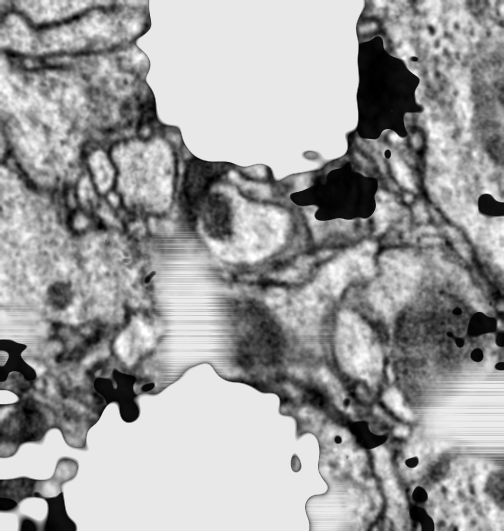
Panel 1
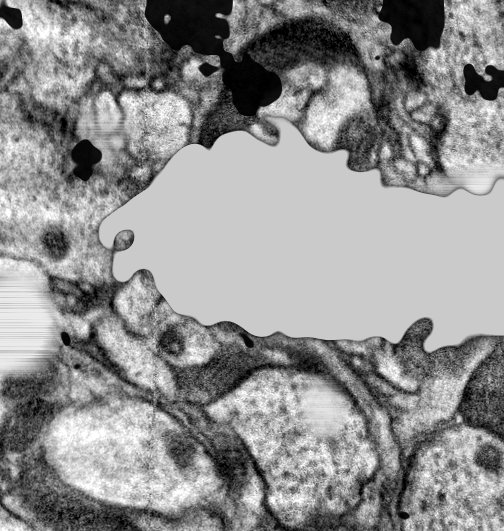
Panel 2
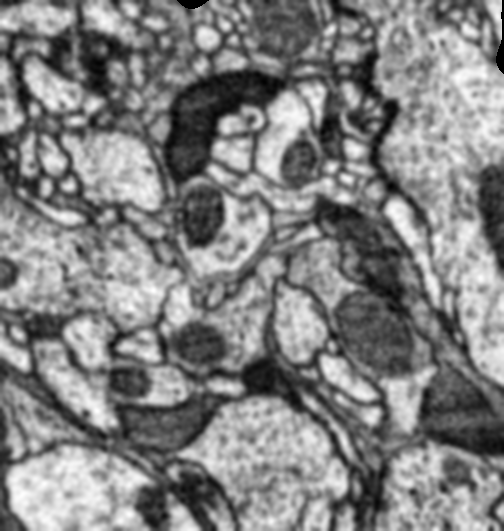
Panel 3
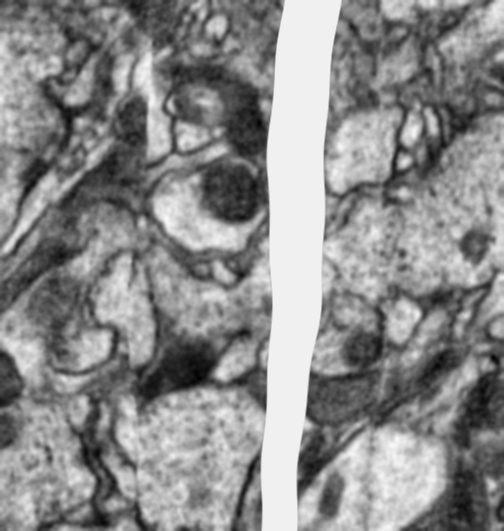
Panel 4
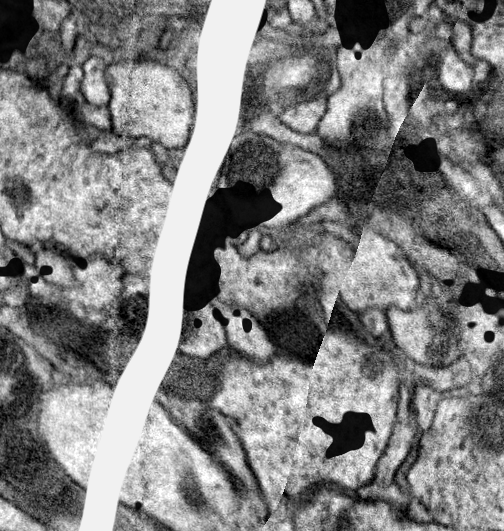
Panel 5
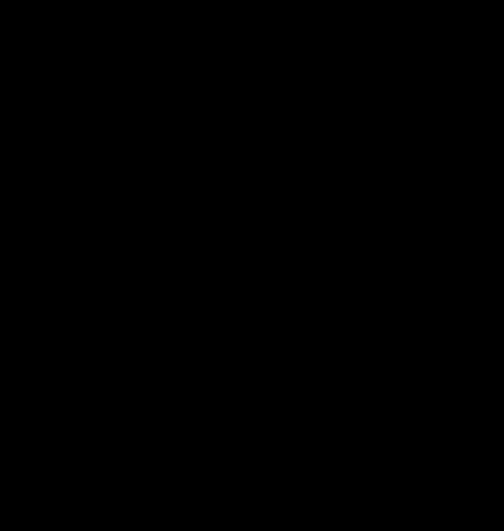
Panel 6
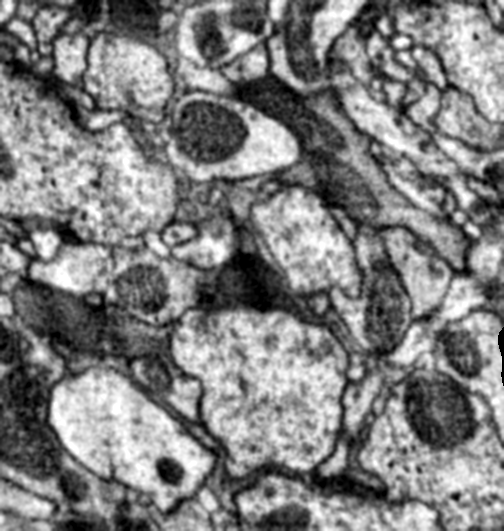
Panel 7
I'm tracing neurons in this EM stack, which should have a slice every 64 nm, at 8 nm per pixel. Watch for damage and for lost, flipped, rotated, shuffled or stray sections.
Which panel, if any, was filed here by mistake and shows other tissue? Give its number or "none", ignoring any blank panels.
none

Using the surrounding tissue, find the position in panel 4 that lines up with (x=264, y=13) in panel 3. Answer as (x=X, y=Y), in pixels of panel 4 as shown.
(x=167, y=3)

